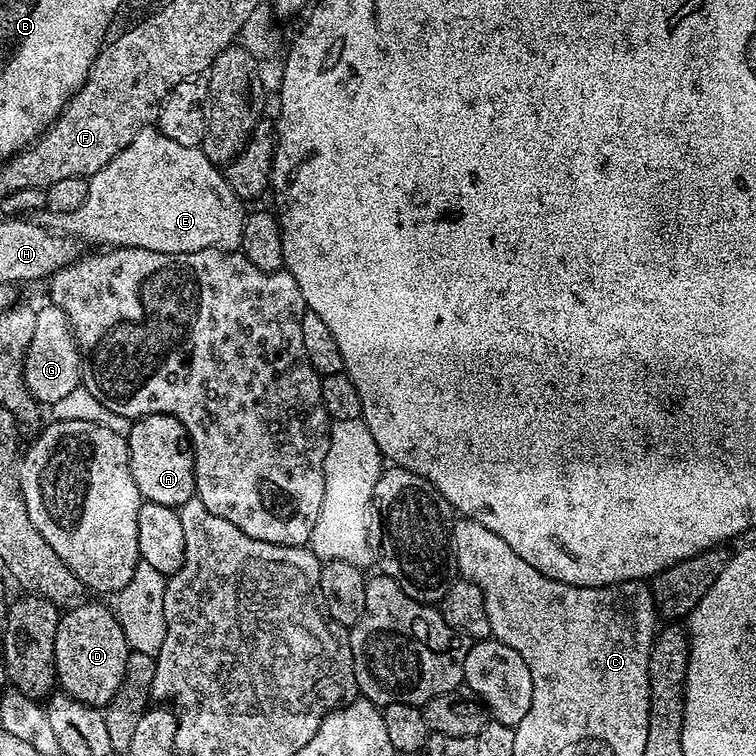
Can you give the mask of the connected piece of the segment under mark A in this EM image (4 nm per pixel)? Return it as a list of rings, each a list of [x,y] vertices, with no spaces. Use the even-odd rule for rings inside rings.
[[[166,414],[141,416],[133,423],[126,439],[130,470],[144,500],[179,509],[196,496],[196,453],[186,426],[178,418]]]

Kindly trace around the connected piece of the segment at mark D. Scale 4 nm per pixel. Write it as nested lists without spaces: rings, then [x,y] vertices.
[[[81,602],[65,611],[58,622],[58,634],[54,638],[54,658],[56,659],[56,678],[59,687],[67,695],[78,702],[103,709],[105,704],[118,694],[118,686],[122,686],[122,678],[126,674],[126,662],[130,649],[124,631],[116,613],[104,604],[87,604]]]

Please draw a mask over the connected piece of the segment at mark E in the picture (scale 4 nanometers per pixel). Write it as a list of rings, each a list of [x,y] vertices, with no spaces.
[[[149,126],[141,130],[134,138],[134,142],[130,142],[130,146],[126,146],[126,150],[119,152],[110,162],[106,162],[106,166],[102,166],[102,170],[98,170],[91,176],[86,190],[86,202],[82,202],[82,206],[78,206],[78,210],[45,215],[46,218],[43,217],[42,223],[45,228],[51,228],[53,232],[62,232],[65,236],[74,236],[85,245],[100,244],[96,246],[107,246],[109,249],[141,248],[162,254],[190,254],[194,250],[206,250],[207,248],[239,249],[245,215],[245,205],[240,197],[234,194],[234,190],[228,184],[227,175],[217,165],[213,164],[210,158],[206,158],[203,147],[182,146],[179,142],[174,142],[174,138],[166,138],[166,134],[162,134],[159,127]]]

